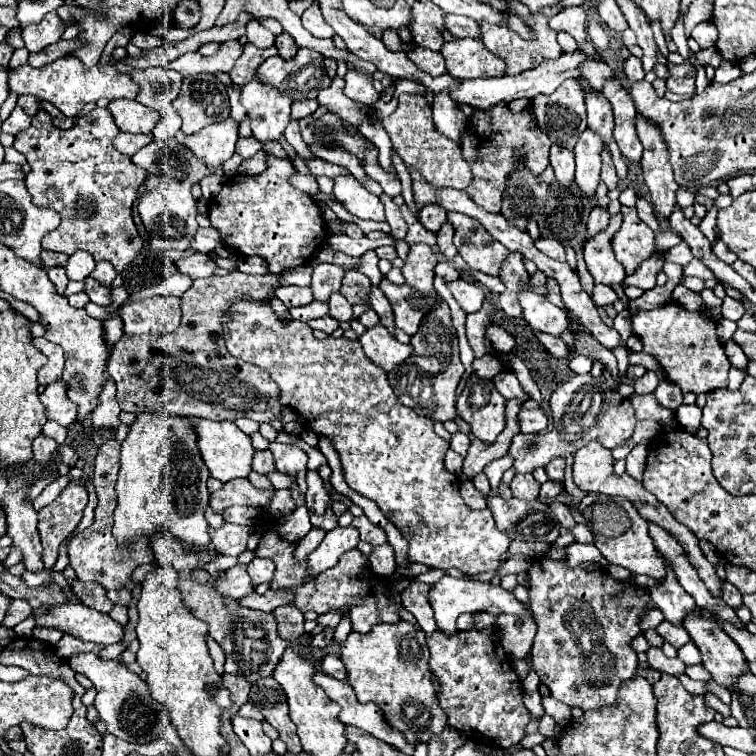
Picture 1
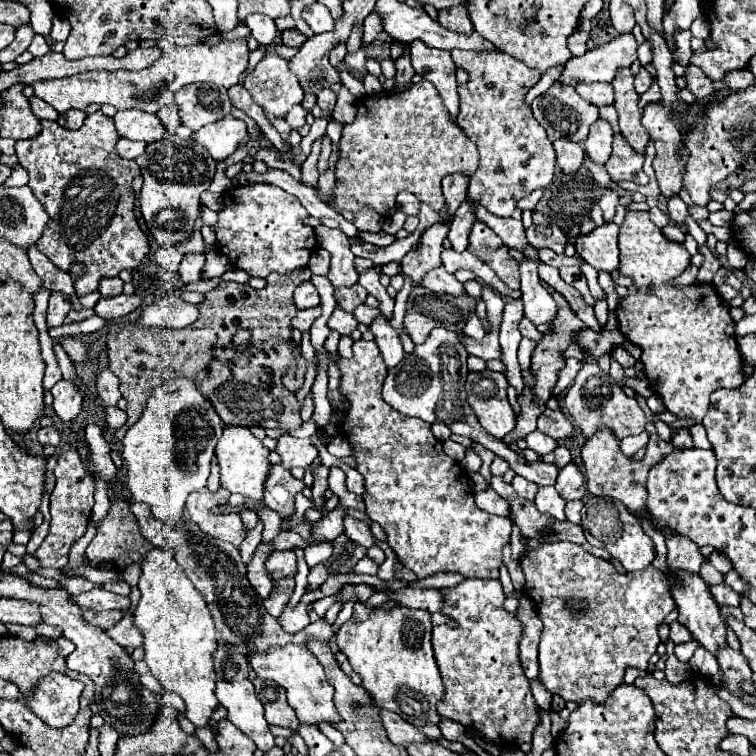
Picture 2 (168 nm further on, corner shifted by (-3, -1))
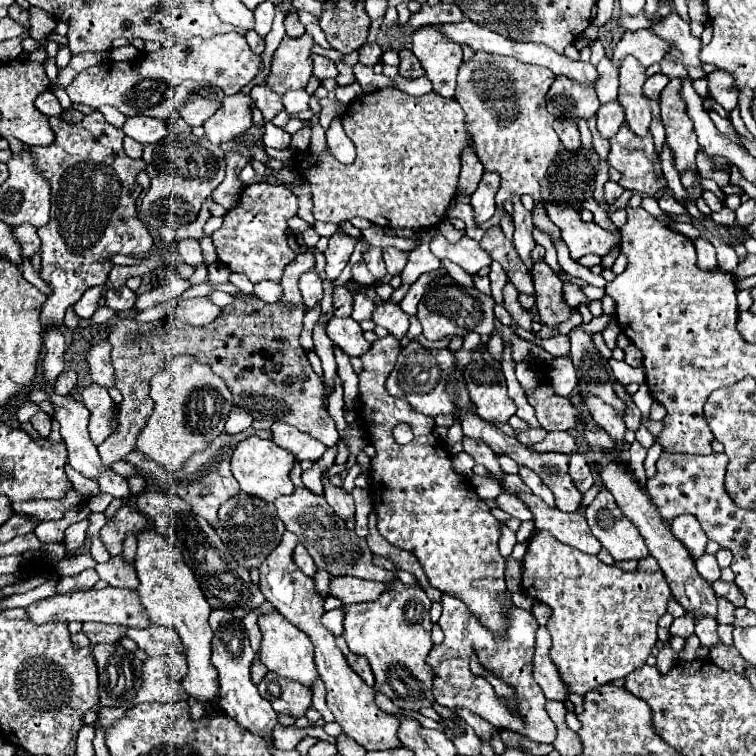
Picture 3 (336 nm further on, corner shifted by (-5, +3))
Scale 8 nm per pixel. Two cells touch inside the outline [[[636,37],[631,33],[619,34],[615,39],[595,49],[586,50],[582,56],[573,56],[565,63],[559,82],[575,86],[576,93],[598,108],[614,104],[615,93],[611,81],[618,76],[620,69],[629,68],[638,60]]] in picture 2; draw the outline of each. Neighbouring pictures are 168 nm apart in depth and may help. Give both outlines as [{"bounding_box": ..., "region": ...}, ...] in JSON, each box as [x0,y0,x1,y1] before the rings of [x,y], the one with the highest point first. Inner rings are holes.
[{"bounding_box":[559,34,638,86],"region":[[[619,34],[615,39],[582,56],[573,56],[565,63],[559,82],[575,86],[577,82],[611,83],[622,68],[629,68],[638,60],[636,37]]]},{"bounding_box":[575,82,615,108],"region":[[[577,82],[575,90],[580,97],[596,105],[598,108],[606,104],[614,104],[615,93],[611,83],[605,82]]]}]

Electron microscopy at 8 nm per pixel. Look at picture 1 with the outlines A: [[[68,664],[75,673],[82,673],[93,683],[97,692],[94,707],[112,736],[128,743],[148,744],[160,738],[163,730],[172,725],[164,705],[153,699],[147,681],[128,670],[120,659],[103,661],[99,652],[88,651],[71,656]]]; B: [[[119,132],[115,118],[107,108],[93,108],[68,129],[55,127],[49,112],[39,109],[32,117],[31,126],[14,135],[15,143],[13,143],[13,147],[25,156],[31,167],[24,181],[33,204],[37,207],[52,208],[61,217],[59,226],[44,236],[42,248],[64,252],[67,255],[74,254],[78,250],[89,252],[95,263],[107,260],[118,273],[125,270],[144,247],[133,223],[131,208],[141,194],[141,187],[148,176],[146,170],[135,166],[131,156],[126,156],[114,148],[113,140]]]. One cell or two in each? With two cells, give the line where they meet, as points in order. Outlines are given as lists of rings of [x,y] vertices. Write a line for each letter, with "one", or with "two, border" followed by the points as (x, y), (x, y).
A: one
B: one

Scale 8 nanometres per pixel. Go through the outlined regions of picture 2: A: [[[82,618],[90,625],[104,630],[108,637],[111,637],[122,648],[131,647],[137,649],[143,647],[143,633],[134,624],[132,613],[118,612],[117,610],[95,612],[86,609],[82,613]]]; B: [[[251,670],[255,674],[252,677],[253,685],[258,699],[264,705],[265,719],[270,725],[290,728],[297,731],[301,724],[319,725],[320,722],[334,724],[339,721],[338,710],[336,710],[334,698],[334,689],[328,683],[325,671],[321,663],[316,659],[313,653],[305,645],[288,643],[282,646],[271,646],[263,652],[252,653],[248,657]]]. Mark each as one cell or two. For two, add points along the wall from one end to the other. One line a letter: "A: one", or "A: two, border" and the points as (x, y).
A: two, border (125, 612), (117, 623), (104, 631)
B: two, border (255, 677), (271, 679), (285, 690), (286, 700), (293, 708), (300, 724)

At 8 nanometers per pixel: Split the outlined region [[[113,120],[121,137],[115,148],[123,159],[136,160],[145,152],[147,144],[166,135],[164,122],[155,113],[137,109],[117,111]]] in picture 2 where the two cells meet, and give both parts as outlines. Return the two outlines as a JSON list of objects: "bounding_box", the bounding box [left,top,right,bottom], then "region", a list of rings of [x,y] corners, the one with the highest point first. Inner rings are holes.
[{"bounding_box":[113,109,166,143],"region":[[[137,109],[117,111],[113,120],[120,137],[135,142],[154,143],[166,135],[164,122],[155,113]]]},{"bounding_box":[116,138,147,160],"region":[[[120,138],[116,143],[116,151],[123,159],[136,160],[146,150],[147,144],[143,141],[135,142],[130,139]]]}]

